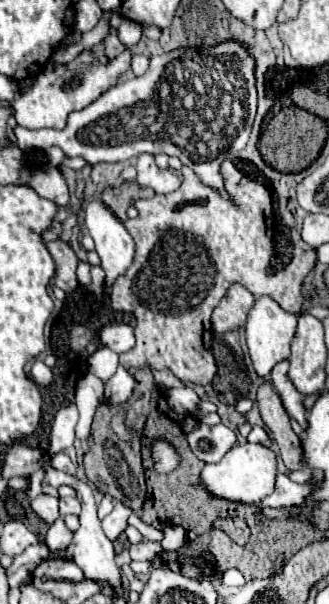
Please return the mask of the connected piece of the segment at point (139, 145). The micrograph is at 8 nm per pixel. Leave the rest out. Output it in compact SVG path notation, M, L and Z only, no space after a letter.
M226 39L212 47L180 47L170 53L162 53L150 57L150 67L142 77L134 77L122 81L108 89L108 93L100 95L92 105L82 111L76 111L68 117L68 125L62 131L42 129L28 131L16 129L16 143L22 151L32 151L32 147L48 149L58 145L66 157L82 157L90 165L102 161L126 161L130 157L138 157L140 153L166 153L170 157L178 157L182 165L190 167L198 179L214 189L222 199L232 201L224 187L224 177L220 173L220 165L224 159L232 159L234 141L242 137L242 133L252 125L256 117L256 77L254 77L256 61L248 53L248 47L238 39Z

